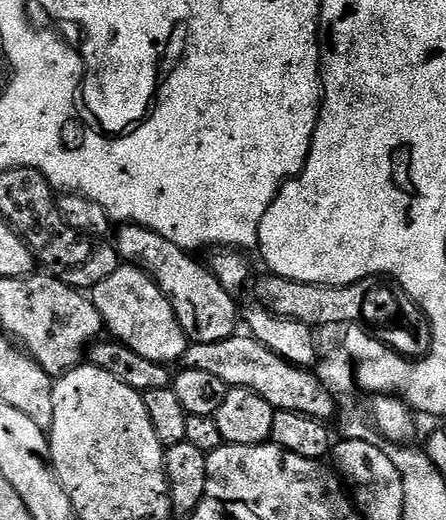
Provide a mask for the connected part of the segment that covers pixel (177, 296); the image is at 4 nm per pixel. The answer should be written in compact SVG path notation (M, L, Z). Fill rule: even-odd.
M123 223L118 226L113 237L115 250L124 262L130 263L149 274L159 285L160 291L169 299L177 315L177 323L185 331L188 342L219 343L221 339L236 336L235 324L240 324L241 313L235 310L231 293L222 285L220 278L206 264L194 261L188 250L169 243L157 231L144 225ZM119 229L119 234L118 233ZM219 280L219 281L218 281Z

